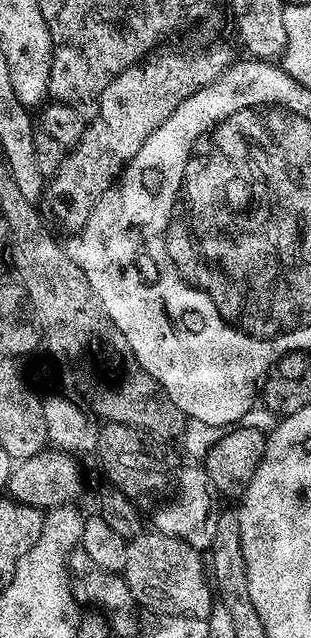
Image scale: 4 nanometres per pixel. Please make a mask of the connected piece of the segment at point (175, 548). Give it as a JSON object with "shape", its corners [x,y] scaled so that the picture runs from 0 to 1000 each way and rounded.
{"shape":[[[453,834],[408,851],[402,865],[402,890],[389,895],[395,908],[415,915],[415,928],[428,928],[437,945],[463,958],[489,962],[566,962],[598,969],[662,972],[685,958],[685,918],[672,911],[672,893],[659,875],[643,864],[624,862],[585,843],[508,834]]]}

